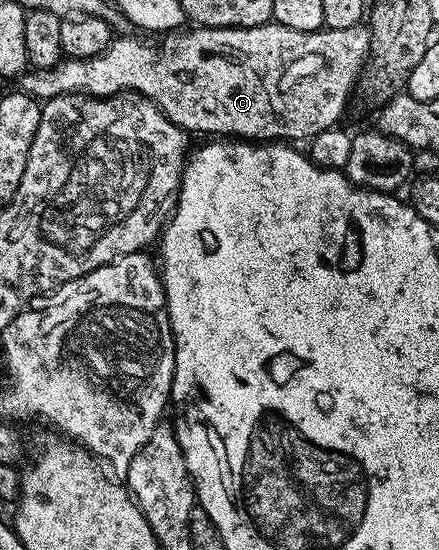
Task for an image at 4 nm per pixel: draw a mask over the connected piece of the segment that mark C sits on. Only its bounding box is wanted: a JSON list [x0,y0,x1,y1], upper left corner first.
[19,20,369,144]

